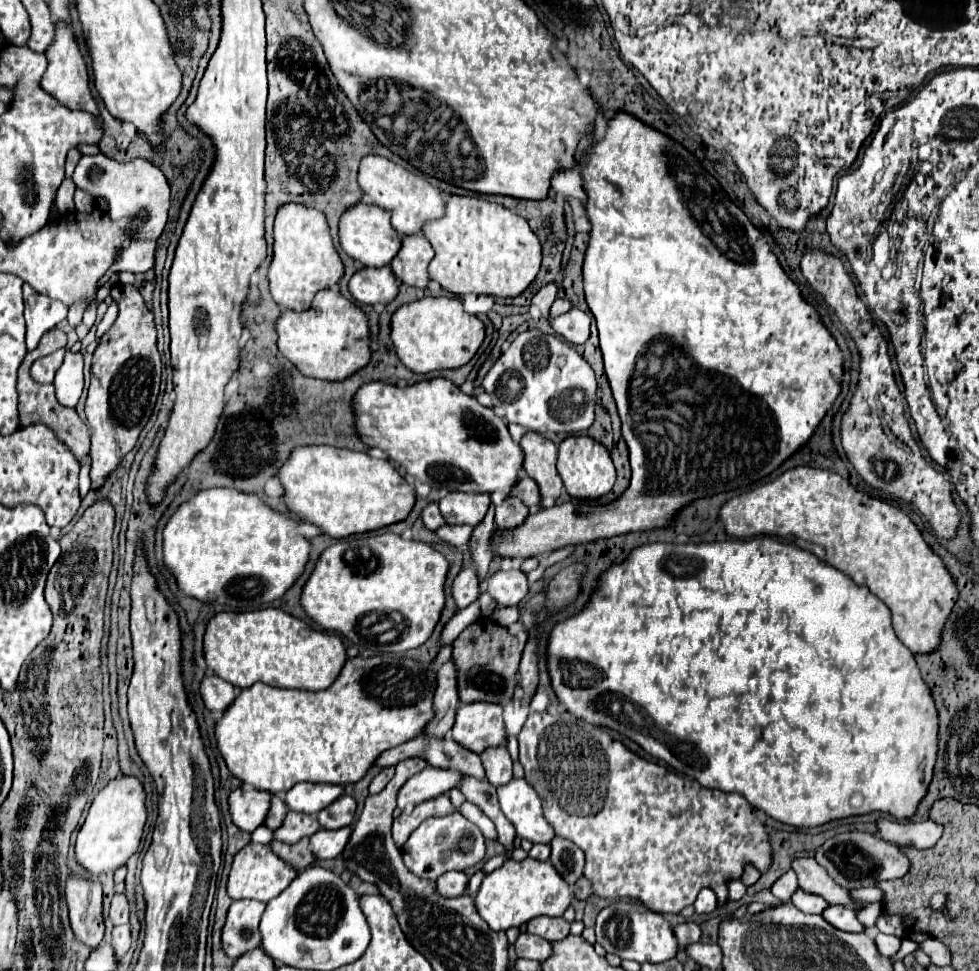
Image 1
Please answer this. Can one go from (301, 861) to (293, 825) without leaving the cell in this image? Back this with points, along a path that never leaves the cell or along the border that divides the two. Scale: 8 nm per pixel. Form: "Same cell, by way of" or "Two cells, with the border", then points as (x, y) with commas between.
Two cells, with the border (273, 841), (280, 841), (286, 844), (296, 844), (296, 842), (299, 842), (302, 838), (309, 837)

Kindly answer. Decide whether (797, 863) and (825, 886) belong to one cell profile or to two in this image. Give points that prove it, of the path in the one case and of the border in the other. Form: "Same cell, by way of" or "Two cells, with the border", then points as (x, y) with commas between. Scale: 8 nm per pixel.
Same cell, by way of (814, 870)

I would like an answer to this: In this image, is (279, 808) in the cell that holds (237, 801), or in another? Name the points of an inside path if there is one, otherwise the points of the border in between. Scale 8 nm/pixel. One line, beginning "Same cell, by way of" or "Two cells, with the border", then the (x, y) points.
Two cells, with the border (263, 825), (265, 815), (267, 815), (269, 810), (271, 794)

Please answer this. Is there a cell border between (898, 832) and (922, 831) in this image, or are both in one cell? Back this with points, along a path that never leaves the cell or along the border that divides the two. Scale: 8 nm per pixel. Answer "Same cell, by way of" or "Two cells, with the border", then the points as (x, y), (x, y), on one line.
Same cell, by way of (910, 832)

